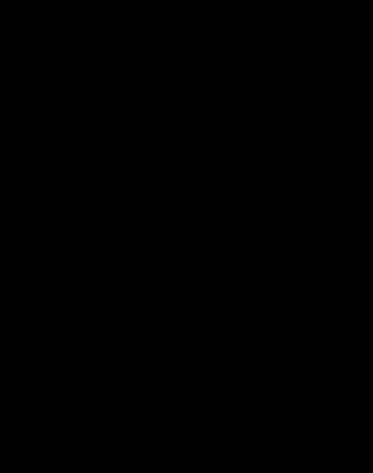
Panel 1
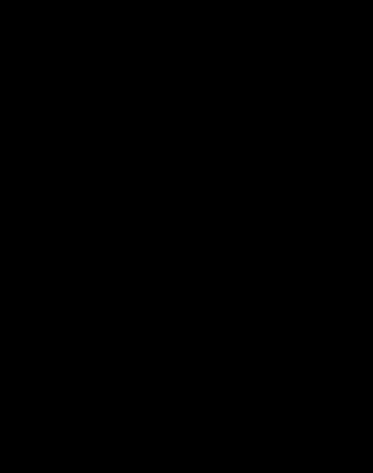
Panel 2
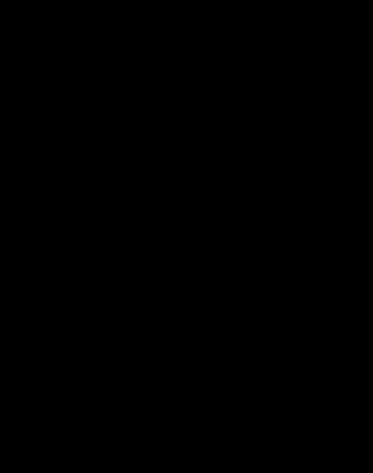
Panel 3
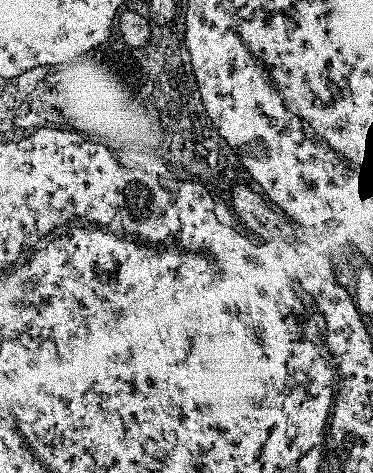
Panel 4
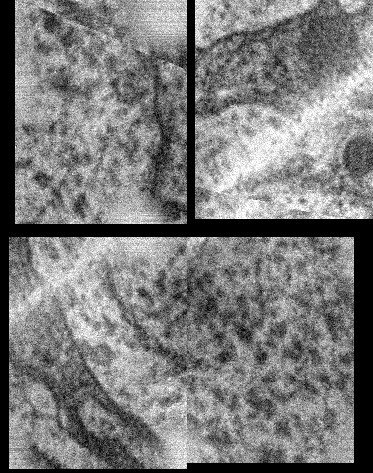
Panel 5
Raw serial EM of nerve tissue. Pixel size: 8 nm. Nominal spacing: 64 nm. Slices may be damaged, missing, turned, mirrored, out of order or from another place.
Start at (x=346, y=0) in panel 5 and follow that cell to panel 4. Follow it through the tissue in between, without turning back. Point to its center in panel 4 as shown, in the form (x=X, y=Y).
(x=136, y=31)

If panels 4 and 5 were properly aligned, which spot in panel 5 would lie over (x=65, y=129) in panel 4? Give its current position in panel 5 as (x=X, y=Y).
(x=261, y=105)

